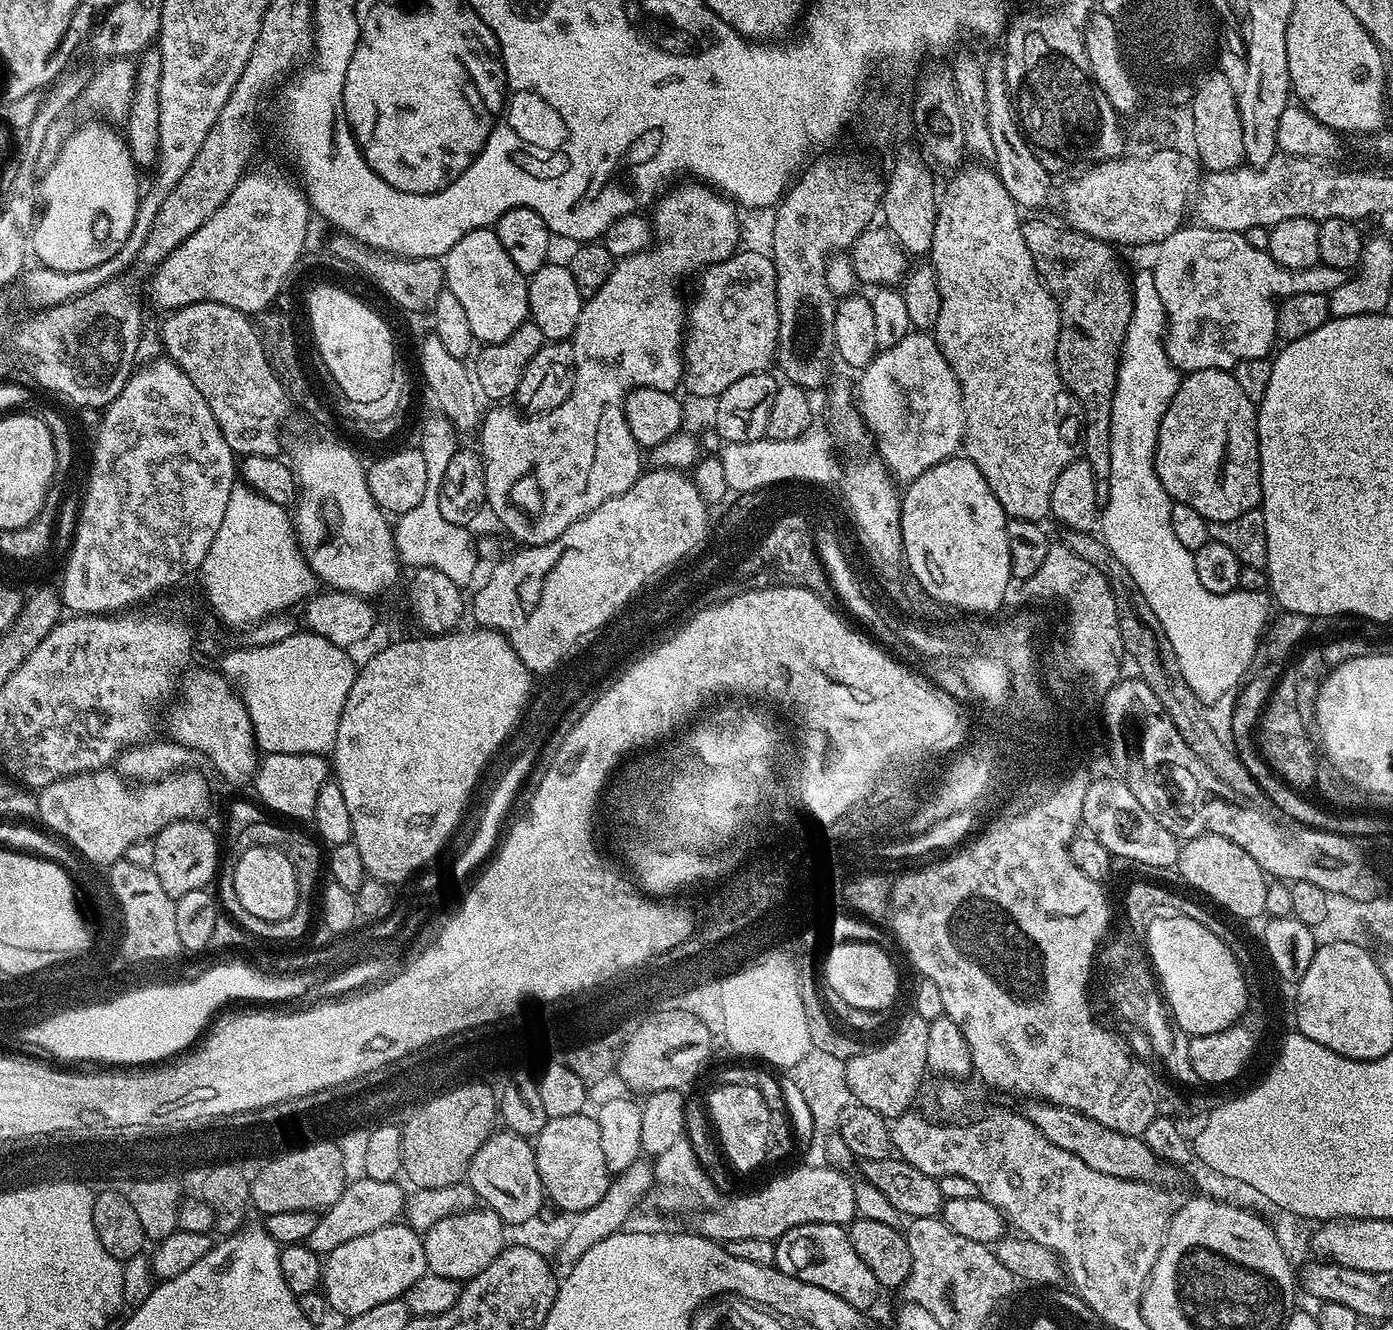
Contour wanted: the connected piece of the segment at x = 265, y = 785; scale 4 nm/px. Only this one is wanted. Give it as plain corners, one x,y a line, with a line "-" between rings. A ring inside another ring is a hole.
270,753
257,763
254,785
259,803
268,808
277,817
289,816
292,820
311,821
314,814
314,804
318,802
318,792
322,786
329,783
330,764
323,755
314,753

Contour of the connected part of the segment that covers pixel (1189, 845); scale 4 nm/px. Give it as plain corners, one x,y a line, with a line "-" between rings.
1199,836
1193,840
1183,841
1178,852
1178,869
1180,876
1192,888
1197,888
1204,896
1209,896
1216,904
1221,904
1228,912
1252,920
1255,916
1263,917
1266,906
1266,890
1270,883
1264,871
1242,850
1234,846
1230,838
1221,836

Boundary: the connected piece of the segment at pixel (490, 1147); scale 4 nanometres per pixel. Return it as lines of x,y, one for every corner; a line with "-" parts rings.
507,1130
493,1131
478,1154
474,1154
466,1183
475,1190
477,1201
498,1213
505,1225
539,1217
542,1212
540,1207
546,1204
542,1178
536,1165
535,1147
525,1137

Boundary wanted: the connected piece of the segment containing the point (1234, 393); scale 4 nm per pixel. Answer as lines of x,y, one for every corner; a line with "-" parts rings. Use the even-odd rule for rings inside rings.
1222,368
1189,372
1183,377
1160,423
1156,439
1156,469
1158,478
1177,504
1191,506
1202,518
1212,524
1242,518
1242,514
1255,512
1261,507
1260,495
1260,443
1256,429
1257,405
1246,398
1242,386
1231,371

